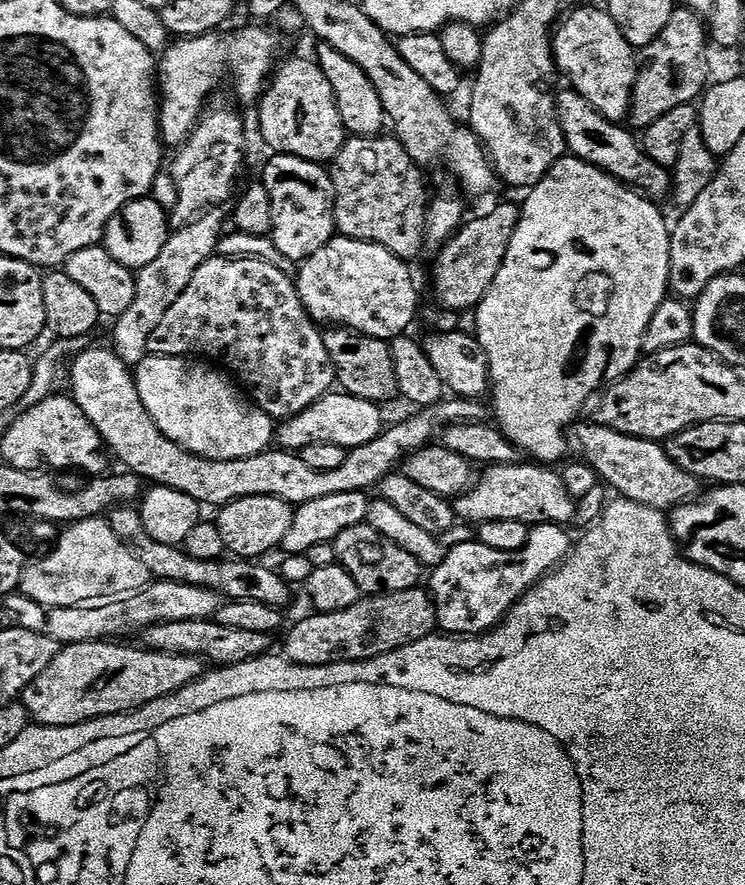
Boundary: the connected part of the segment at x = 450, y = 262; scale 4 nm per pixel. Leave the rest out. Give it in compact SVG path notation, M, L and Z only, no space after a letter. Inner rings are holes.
M519 203L500 204L489 216L469 219L437 251L440 253L432 264L432 284L436 287L436 300L442 307L452 312L464 312L480 305L494 278L498 278L510 238L514 238L514 230L520 221L520 209Z

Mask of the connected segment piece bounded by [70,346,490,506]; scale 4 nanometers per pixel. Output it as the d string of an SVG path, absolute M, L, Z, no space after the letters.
M90 346L85 352L80 352L77 356L71 357L72 364L72 389L70 395L72 401L86 414L86 418L98 430L98 434L104 439L105 445L110 449L111 455L121 460L123 467L127 471L133 472L140 477L141 481L152 486L178 490L190 498L194 498L202 506L216 504L223 506L234 502L238 498L254 498L255 496L269 496L270 498L282 498L282 502L293 506L299 506L306 502L314 502L314 498L327 498L330 494L346 494L347 492L368 492L375 489L383 480L397 471L398 465L405 456L412 452L417 452L420 448L427 448L433 443L432 436L453 424L479 424L487 421L490 416L489 409L483 408L480 400L461 400L459 398L445 398L440 403L421 408L409 420L400 420L396 425L385 427L382 435L374 438L374 442L366 442L366 446L358 446L348 452L346 462L342 466L337 466L335 470L314 470L311 466L306 466L302 458L295 452L287 450L269 450L259 452L250 458L234 458L233 460L211 460L195 456L192 452L187 452L181 444L175 444L150 418L142 398L138 394L138 386L133 369L118 358L116 352L111 347L96 348Z

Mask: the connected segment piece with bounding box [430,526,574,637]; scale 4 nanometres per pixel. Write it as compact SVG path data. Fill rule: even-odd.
M536 526L531 529L525 545L513 552L499 552L482 545L475 539L465 544L451 545L444 553L444 561L431 569L432 588L430 595L436 607L436 622L441 633L449 636L480 636L483 632L491 632L513 606L531 590L543 576L553 572L564 563L574 543L563 527Z

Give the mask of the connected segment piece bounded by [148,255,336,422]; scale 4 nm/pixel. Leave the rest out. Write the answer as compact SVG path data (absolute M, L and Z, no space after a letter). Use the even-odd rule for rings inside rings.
M215 255L212 259L202 262L202 266L198 266L198 270L194 270L194 278L190 278L190 286L186 286L186 290L182 290L182 294L178 294L178 302L174 302L174 306L170 306L170 310L166 310L166 315L162 318L162 322L158 322L154 334L150 334L148 352L154 356L203 358L208 362L221 360L225 364L223 367L246 389L247 395L250 397L252 403L260 407L267 416L271 416L273 421L276 422L283 422L294 418L302 410L314 406L314 402L318 402L324 396L328 395L329 392L333 391L334 385L336 384L336 371L330 362L330 354L326 354L324 332L321 331L316 321L309 316L308 311L302 306L302 298L296 289L295 279L287 276L282 270L278 270L277 267L272 266L264 259L228 259L224 256Z

